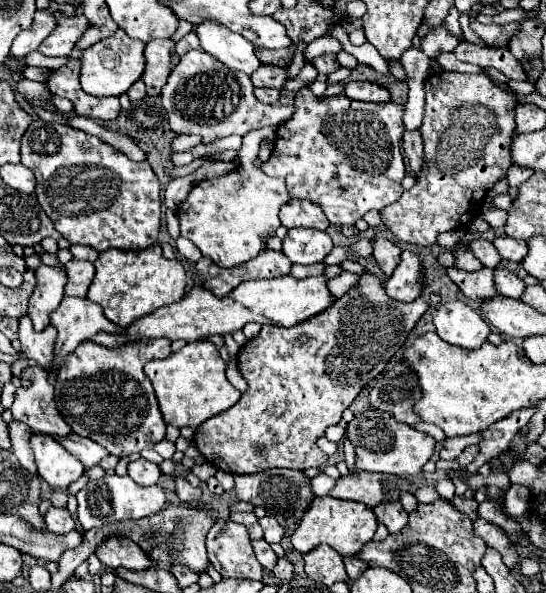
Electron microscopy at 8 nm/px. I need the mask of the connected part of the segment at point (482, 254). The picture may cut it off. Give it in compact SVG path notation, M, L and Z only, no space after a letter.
M475 239L475 241L471 241L471 251L473 251L473 255L485 267L491 267L491 269L499 267L501 261L503 261L501 255L499 255L499 251L497 251L497 247L491 241L487 241L487 239Z

